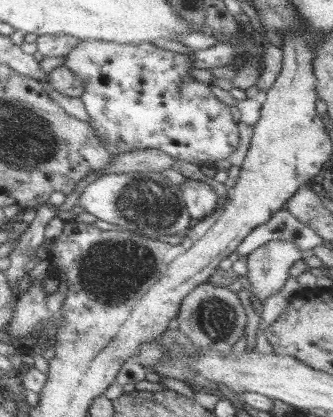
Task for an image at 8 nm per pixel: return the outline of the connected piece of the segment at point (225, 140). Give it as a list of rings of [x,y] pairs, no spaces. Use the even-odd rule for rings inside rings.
[[[87,40],[82,41],[66,57],[64,65],[86,82],[86,93],[82,100],[91,118],[90,125],[114,155],[120,156],[141,149],[162,149],[175,159],[201,166],[207,161],[229,159],[229,155],[239,147],[237,123],[231,119],[229,107],[215,99],[207,83],[201,83],[191,75],[191,69],[196,65],[189,55],[159,49],[150,42],[123,44]]]

